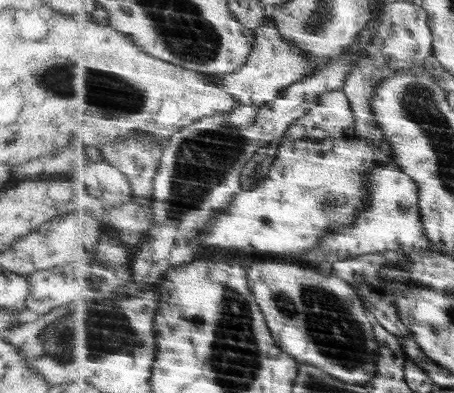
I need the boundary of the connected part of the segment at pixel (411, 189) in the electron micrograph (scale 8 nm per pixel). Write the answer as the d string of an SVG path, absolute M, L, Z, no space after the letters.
M386 165L385 167L375 168L375 170L371 170L371 174L369 174L369 189L371 189L371 204L369 204L369 208L367 208L367 212L365 214L361 214L359 218L357 218L357 222L355 222L355 226L351 226L351 228L347 228L347 230L339 230L339 232L331 232L331 234L327 234L325 236L325 242L319 246L319 248L315 248L315 250L311 250L311 252L307 252L309 254L309 260L321 260L321 262L341 262L347 260L348 258L353 258L357 256L363 256L363 254L377 254L377 252L401 252L405 254L423 254L423 252L432 252L437 250L432 250L431 239L429 239L429 235L427 234L427 229L424 225L423 211L421 211L421 187L419 183L417 183L416 179L414 179L411 175L407 174L401 167L397 165Z

